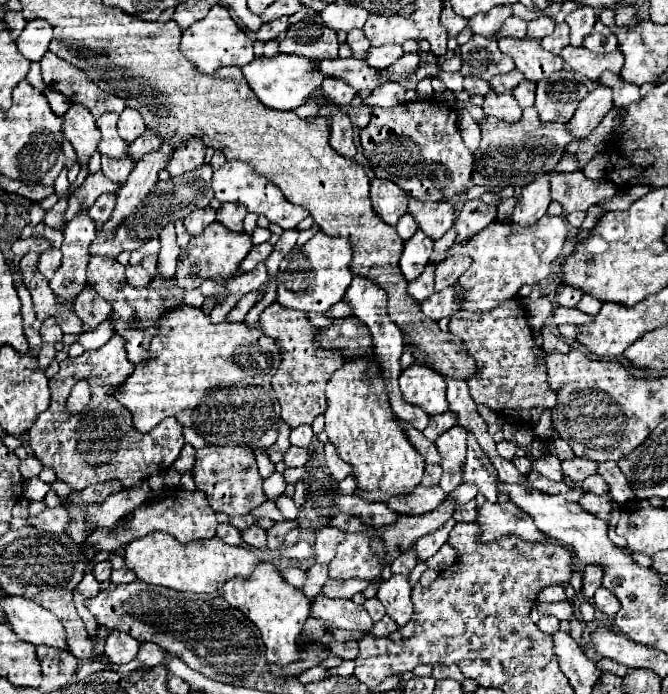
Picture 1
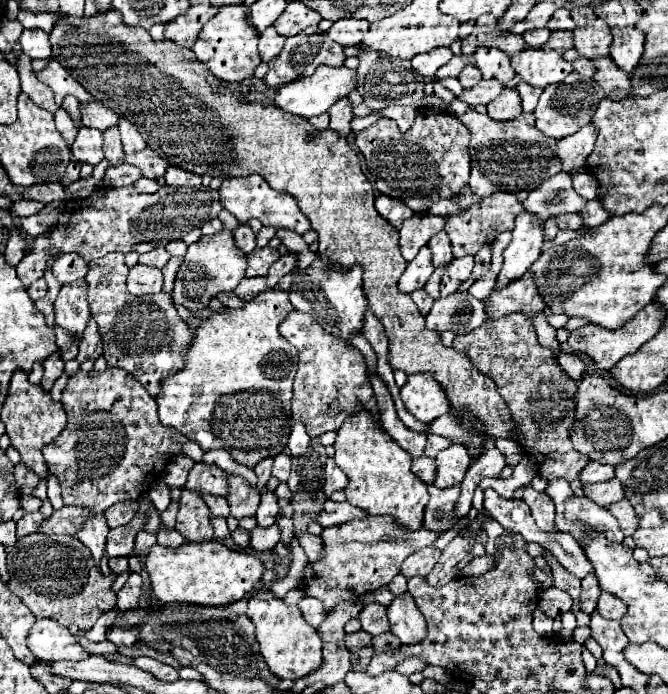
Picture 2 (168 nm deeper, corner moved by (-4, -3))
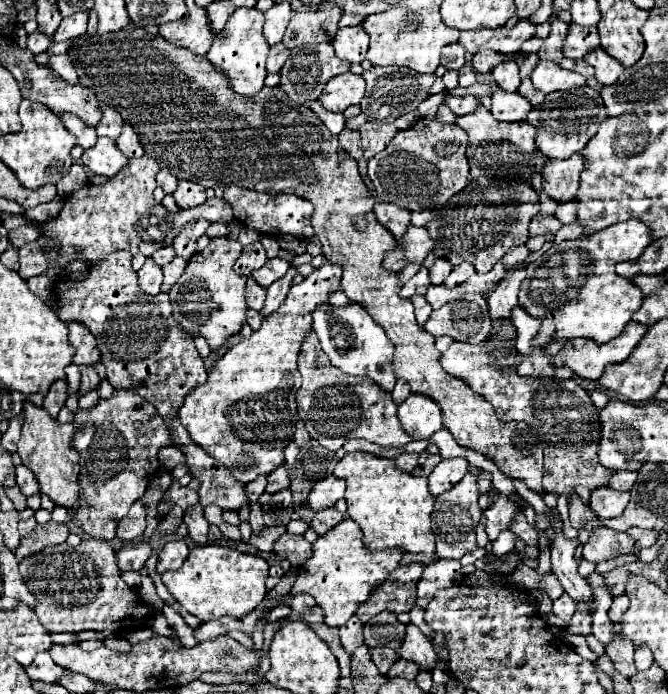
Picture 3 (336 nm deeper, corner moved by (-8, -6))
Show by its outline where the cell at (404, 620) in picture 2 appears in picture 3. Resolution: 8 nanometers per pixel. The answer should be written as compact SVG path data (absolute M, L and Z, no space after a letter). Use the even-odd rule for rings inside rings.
M414 624L406 626L406 638L404 638L404 644L398 650L398 654L408 662L416 662L422 670L428 670L428 672L438 662L438 656L432 648L432 642Z

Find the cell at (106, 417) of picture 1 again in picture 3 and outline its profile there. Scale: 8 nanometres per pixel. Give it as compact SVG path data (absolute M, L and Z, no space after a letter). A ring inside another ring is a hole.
M114 390L110 400L100 400L96 408L76 412L74 446L80 452L80 508L72 518L80 528L100 540L116 536L116 520L122 520L130 506L144 496L148 482L158 474L158 450L170 446L170 430L156 408L134 390Z

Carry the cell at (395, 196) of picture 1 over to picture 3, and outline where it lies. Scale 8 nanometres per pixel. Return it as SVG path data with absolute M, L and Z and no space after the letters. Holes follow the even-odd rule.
M378 202L378 204L374 206L374 216L376 216L376 220L378 220L386 230L390 230L390 234L396 238L396 242L402 240L406 228L410 226L410 212L398 208L396 204Z

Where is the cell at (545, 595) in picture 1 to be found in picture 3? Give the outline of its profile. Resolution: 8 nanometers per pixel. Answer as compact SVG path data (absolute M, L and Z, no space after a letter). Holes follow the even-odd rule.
M564 592L558 600L554 600L554 614L556 616L560 616L560 618L564 618L564 620L570 620L572 618L572 614L576 612L576 602Z

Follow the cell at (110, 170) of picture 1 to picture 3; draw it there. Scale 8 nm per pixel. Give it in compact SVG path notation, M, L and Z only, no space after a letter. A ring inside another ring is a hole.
M100 104L100 108L102 108L102 118L100 118L100 124L96 126L97 135L116 140L116 136L120 136L124 120L112 106Z

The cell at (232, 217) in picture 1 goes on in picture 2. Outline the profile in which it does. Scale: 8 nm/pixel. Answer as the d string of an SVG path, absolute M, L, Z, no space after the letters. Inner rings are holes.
M238 223L238 227L234 229L234 239L236 247L244 253L252 253L256 249L256 235L248 227L248 223Z

